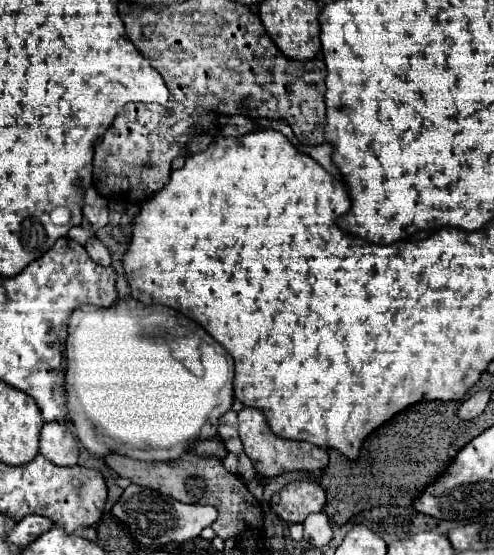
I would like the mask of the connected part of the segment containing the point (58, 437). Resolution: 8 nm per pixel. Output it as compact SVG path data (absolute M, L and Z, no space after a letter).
M49 422L41 430L39 454L57 466L75 466L79 458L79 446L67 424Z

